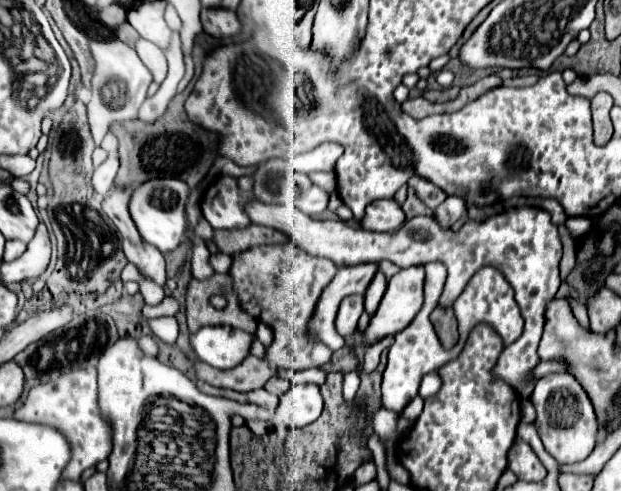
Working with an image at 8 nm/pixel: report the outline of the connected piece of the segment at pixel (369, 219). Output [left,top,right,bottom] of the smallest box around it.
[359,200,405,232]

